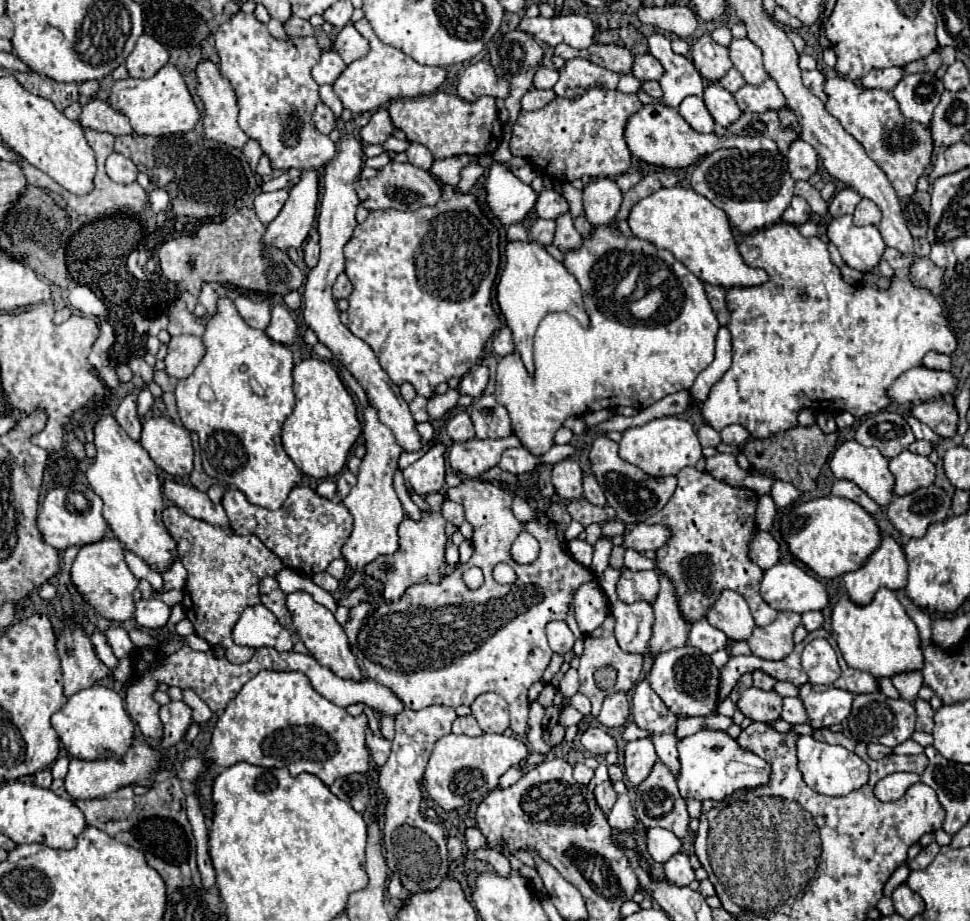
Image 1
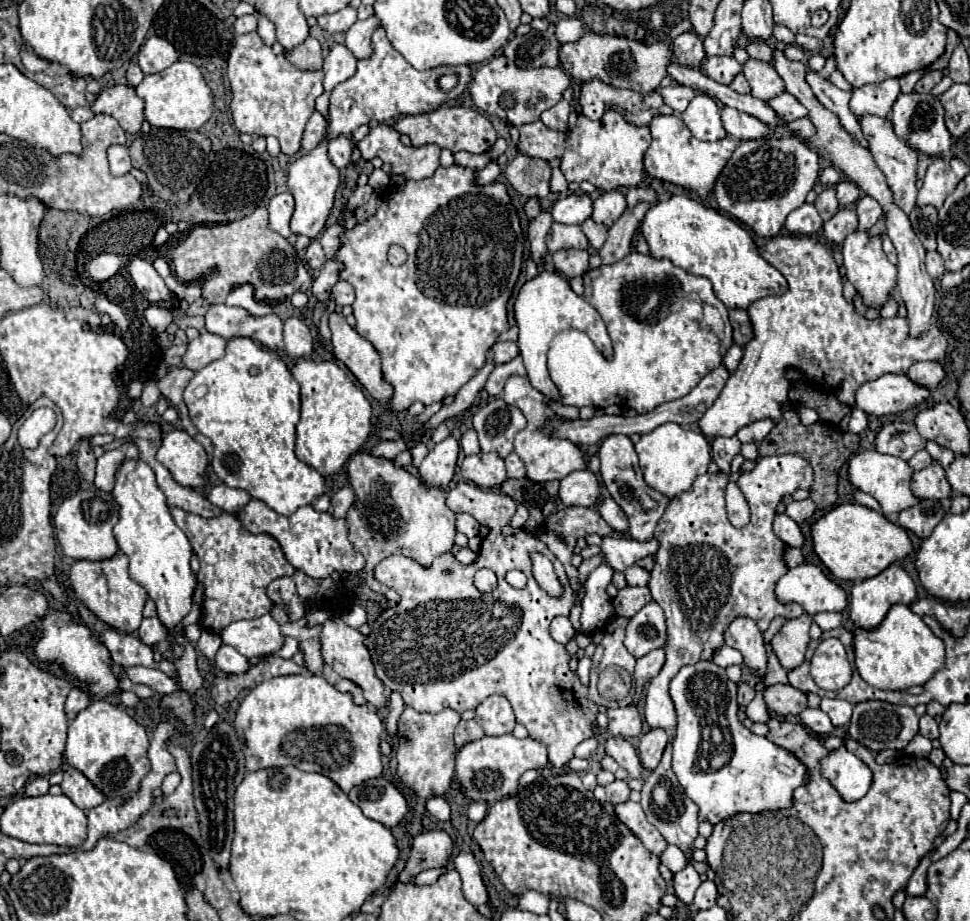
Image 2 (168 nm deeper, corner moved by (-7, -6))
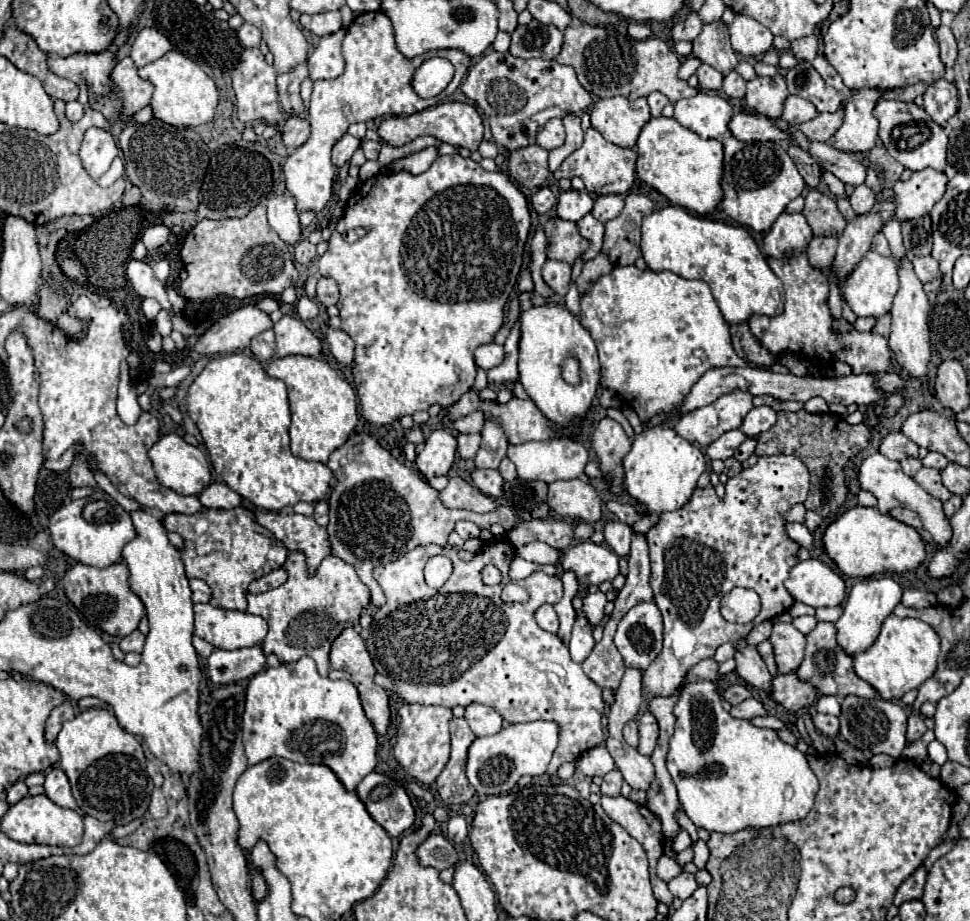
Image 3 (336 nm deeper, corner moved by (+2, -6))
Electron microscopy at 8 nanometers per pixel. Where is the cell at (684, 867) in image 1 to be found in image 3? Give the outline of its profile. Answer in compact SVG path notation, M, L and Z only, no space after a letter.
M680 873L680 875L674 877L672 881L668 881L670 893L672 893L674 897L680 897L682 901L688 899L688 897L696 891L696 887L698 887L698 883L696 883L694 875L690 875L690 873Z

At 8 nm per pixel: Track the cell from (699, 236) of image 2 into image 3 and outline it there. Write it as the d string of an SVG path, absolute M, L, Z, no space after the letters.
M670 205L644 219L642 255L652 271L672 271L684 279L706 281L728 325L748 323L754 315L776 317L784 311L782 281L772 273L746 227L696 217L684 207Z

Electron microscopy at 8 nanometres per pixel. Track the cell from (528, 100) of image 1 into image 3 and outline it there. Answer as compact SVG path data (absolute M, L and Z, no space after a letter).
M552 119L550 123L546 123L546 127L538 133L538 139L536 143L546 149L546 151L552 151L556 147L562 147L564 145L564 125L562 125L562 119Z

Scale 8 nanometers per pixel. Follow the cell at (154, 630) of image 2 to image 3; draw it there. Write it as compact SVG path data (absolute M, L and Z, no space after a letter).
M134 631L134 633L130 633L128 637L122 637L122 639L120 639L120 649L122 649L124 653L128 653L128 651L140 653L142 647L144 647L144 635L142 635L140 631Z

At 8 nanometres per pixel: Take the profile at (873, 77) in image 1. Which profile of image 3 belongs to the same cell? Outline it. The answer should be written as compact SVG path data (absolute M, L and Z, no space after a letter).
M858 89L846 99L846 117L834 135L832 147L846 153L864 153L876 145L878 119L874 119L874 103L882 97L878 89Z

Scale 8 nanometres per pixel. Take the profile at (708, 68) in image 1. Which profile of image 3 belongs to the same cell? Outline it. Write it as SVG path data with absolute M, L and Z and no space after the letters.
M702 63L700 69L696 71L696 75L698 75L702 91L720 91L722 89L722 75L714 67Z

